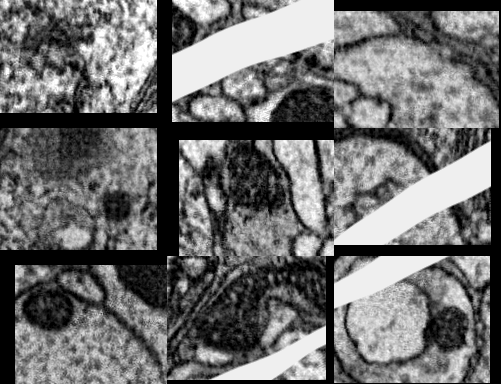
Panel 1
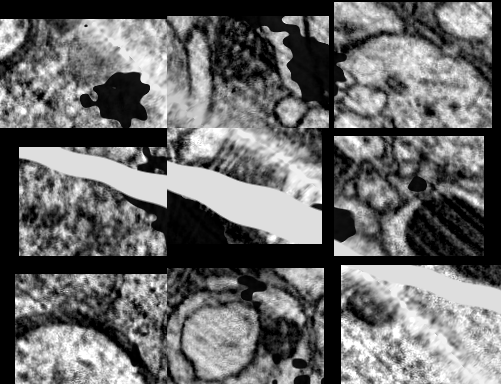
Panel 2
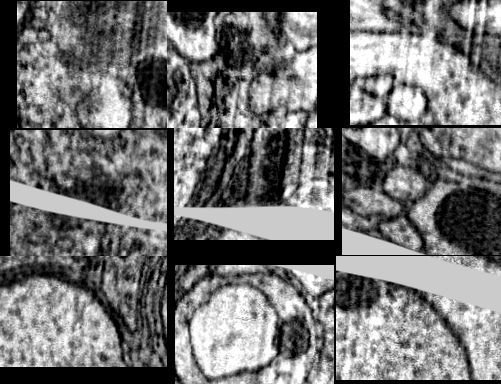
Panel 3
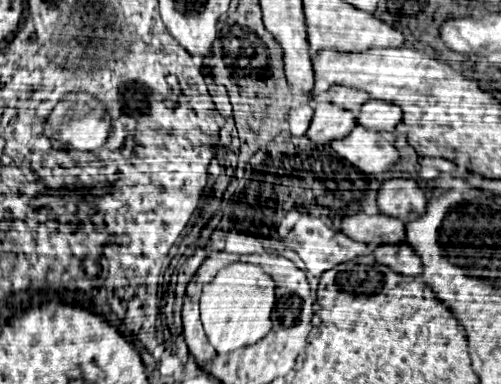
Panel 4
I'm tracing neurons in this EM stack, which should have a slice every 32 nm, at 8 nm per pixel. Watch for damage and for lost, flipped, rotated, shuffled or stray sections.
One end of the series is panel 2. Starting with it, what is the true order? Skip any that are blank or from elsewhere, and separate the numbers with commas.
2, 1, 4, 3

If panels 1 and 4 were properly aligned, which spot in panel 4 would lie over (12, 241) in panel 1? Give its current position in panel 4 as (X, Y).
(16, 143)

